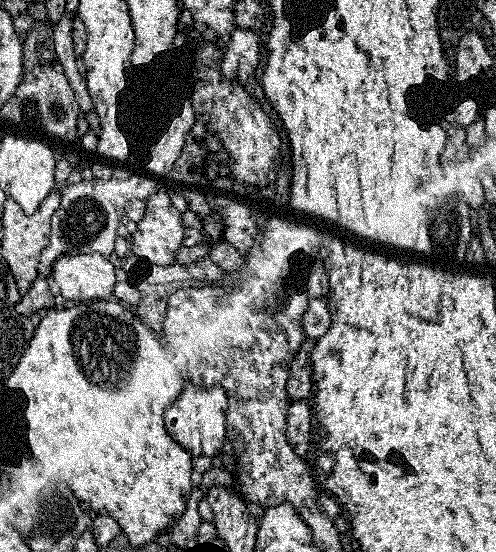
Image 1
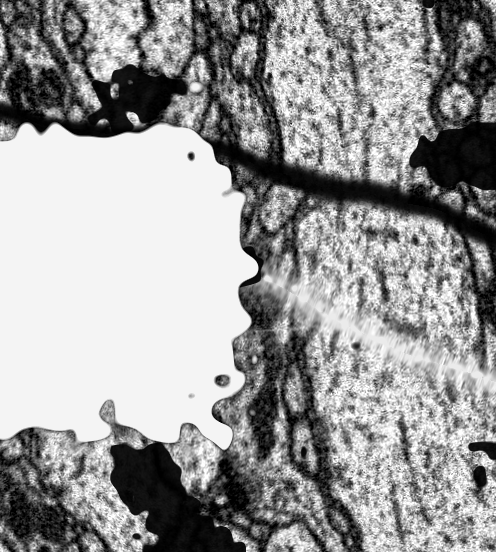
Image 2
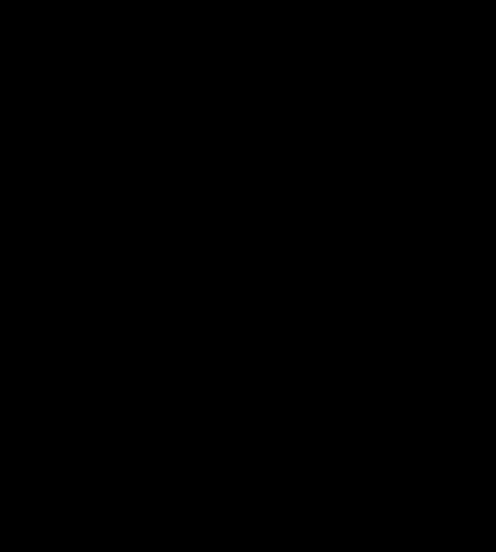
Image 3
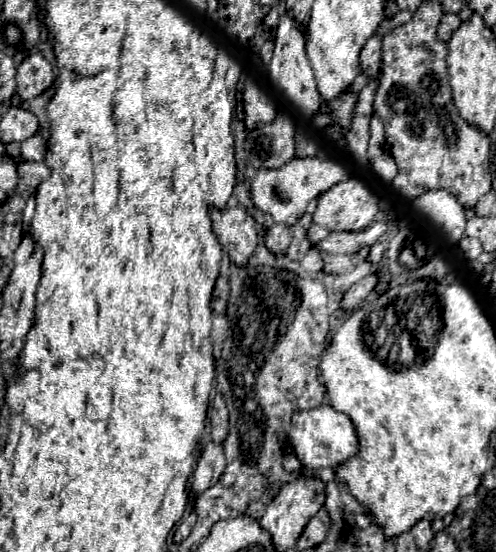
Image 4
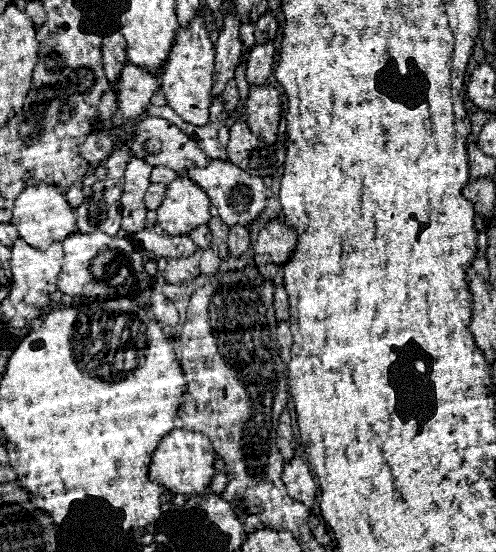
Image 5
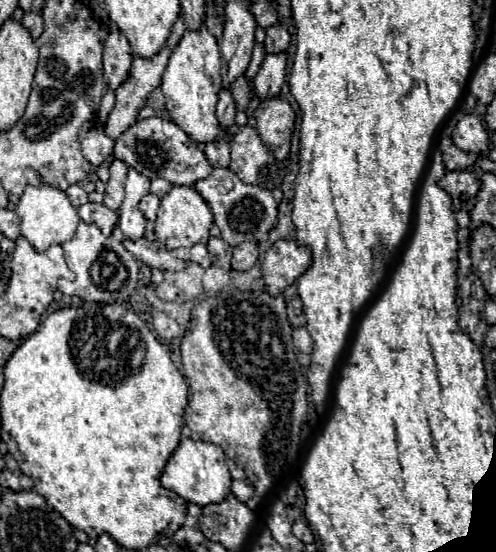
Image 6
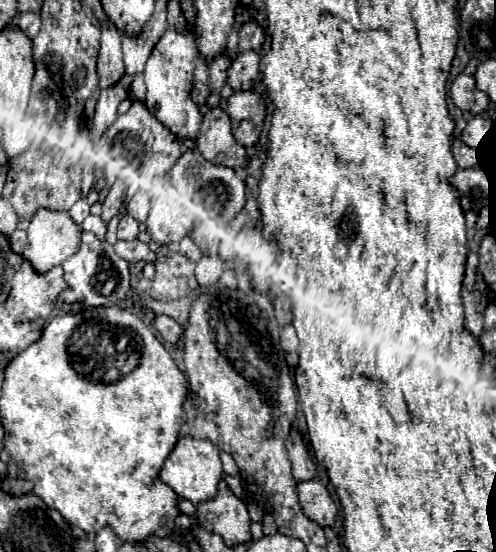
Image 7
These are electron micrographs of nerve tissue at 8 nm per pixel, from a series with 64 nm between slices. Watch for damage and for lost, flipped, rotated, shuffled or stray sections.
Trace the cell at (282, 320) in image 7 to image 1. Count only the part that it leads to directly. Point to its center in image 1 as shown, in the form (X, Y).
(318, 285)

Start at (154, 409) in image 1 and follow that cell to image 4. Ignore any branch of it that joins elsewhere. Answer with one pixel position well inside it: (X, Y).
(422, 423)

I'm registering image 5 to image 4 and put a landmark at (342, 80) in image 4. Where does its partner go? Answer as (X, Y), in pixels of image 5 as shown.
(138, 63)

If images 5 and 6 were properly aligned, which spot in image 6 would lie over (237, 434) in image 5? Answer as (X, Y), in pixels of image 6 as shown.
(253, 441)

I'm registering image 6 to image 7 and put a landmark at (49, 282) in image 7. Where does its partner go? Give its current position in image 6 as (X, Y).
(47, 269)

